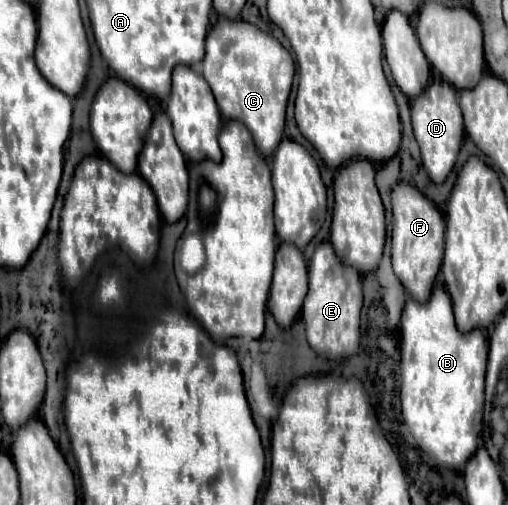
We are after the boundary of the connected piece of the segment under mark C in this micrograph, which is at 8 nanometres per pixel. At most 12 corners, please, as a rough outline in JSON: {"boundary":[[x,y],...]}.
{"boundary":[[220,17],[202,75],[264,157],[282,139],[292,55]]}

